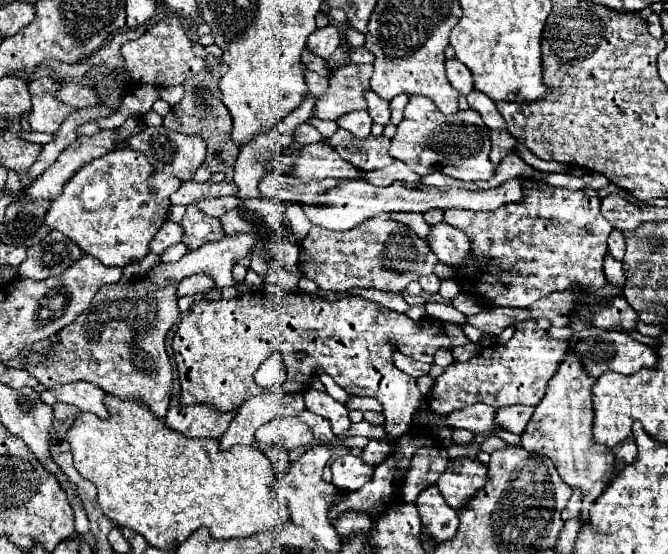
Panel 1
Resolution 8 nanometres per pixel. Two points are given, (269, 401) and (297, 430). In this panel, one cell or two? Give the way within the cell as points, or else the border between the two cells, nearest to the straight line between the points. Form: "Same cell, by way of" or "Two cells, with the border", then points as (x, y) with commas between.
Two cells, with the border (255, 445), (255, 435), (260, 426), (270, 422), (270, 420), (274, 420), (274, 418), (281, 417), (281, 415), (298, 415)

